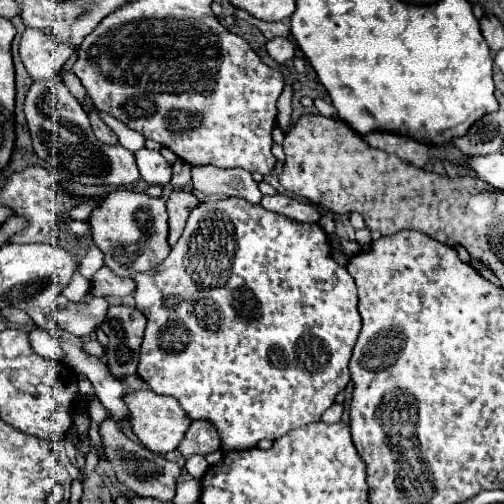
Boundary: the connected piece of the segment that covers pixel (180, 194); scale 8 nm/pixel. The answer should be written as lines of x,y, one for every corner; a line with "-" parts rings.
175,190
167,198
167,214
169,214
169,246
173,248
183,232
189,212
197,206
197,198
185,190

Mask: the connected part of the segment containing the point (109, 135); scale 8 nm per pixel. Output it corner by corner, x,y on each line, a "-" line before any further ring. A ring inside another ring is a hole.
95,110
89,114
89,120
91,120
93,134
97,136
99,142
103,142
103,144
117,144
117,136
115,136
115,132
113,132
113,130
111,130
111,128
97,116

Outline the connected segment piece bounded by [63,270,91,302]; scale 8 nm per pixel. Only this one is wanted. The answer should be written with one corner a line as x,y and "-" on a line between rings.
79,270
75,272
75,276
73,276
73,280
71,280
71,284
63,290
63,294
65,294
65,298
67,300
71,300
71,302
79,302
87,292
89,292
89,282
79,274

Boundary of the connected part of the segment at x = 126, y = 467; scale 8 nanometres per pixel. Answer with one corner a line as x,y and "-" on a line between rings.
103,420
99,426
99,434
105,444
105,456
107,456
109,464
113,466
121,484
125,484
131,492
135,492
139,496
151,496
157,500
173,502
175,484
177,484
177,476
179,476
179,466
175,462
169,462
167,458
157,456
157,454
149,452
145,446
133,442
117,424
113,424
113,420

